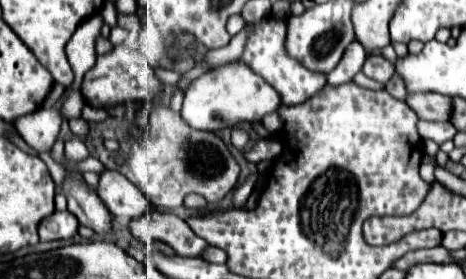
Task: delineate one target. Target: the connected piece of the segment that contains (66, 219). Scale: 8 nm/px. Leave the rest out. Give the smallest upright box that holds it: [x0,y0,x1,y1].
[38,211,78,241]

